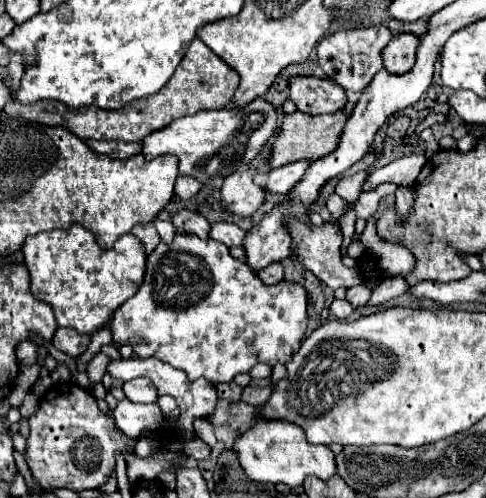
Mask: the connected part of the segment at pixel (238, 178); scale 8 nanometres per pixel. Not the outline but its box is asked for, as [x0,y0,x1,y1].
[220,168,266,218]

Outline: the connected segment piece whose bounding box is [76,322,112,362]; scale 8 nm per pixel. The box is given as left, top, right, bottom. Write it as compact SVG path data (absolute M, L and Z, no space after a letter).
M108 322L102 330L98 330L98 332L92 336L92 342L90 342L88 350L86 350L86 352L84 352L76 362L90 362L90 358L92 358L94 354L98 354L100 348L102 348L104 344L112 344L112 330L110 330L110 322Z

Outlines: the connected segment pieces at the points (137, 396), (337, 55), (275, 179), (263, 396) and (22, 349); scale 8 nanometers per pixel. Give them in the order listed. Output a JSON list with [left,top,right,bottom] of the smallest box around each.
[[124,378,158,404],[318,26,394,94],[264,160,310,194],[242,386,272,406],[16,342,38,364]]

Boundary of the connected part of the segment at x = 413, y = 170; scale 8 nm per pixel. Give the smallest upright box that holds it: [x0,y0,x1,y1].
[364,152,426,192]

